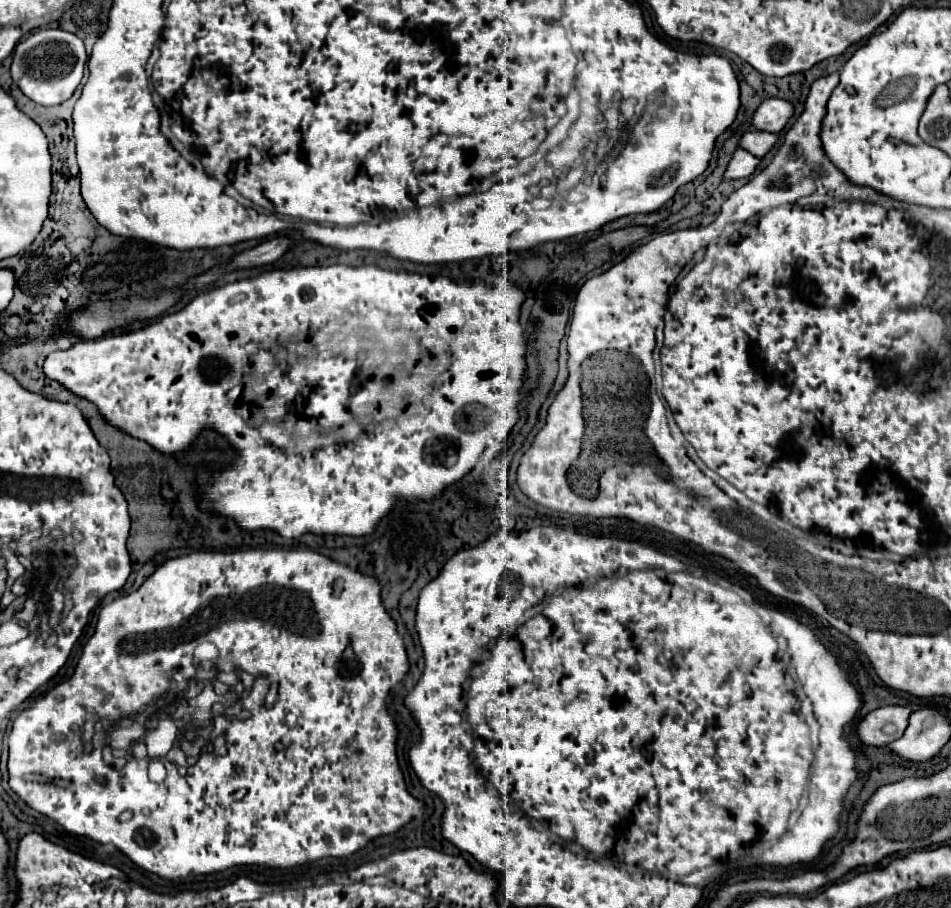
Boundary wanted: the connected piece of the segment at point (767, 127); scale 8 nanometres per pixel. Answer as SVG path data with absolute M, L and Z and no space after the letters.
M764 99L762 105L756 109L752 125L760 131L770 131L770 133L780 133L790 117L794 115L794 105L786 99Z

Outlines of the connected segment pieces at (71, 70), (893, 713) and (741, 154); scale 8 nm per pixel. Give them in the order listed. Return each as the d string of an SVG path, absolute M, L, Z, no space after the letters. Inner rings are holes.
M44 29L16 45L10 73L26 97L38 105L50 107L72 97L84 77L86 61L88 55L82 39L62 29Z
M886 705L872 713L868 713L860 725L858 735L866 745L888 745L902 737L904 729L908 727L908 717L912 709L902 705Z
M736 149L732 161L728 163L728 169L724 173L726 179L740 179L740 177L750 177L756 167L760 165L762 159L756 161L756 157L752 153L748 153L746 149Z

